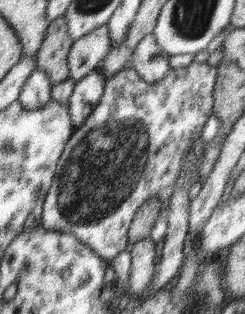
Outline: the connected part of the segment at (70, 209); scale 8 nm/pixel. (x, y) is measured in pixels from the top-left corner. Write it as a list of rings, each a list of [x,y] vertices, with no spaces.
[[[193,62],[190,65],[178,68],[170,69],[164,75],[164,78],[158,82],[146,83],[140,75],[130,65],[126,65],[121,71],[118,71],[116,75],[110,77],[105,81],[105,88],[100,99],[100,102],[94,107],[94,110],[88,115],[86,121],[83,121],[81,125],[76,129],[71,138],[67,141],[63,152],[61,153],[58,167],[56,167],[56,175],[54,175],[54,181],[47,191],[43,210],[41,213],[41,225],[44,229],[68,232],[75,235],[85,246],[93,249],[93,252],[100,257],[103,257],[107,261],[113,260],[121,251],[128,249],[129,245],[129,229],[138,211],[138,208],[152,196],[158,196],[163,203],[161,207],[162,215],[167,215],[167,205],[169,199],[180,173],[182,173],[182,167],[186,163],[192,165],[192,172],[190,172],[191,189],[190,194],[193,196],[200,186],[200,167],[202,167],[202,160],[204,157],[205,149],[208,147],[209,142],[203,141],[199,133],[202,131],[203,125],[207,122],[207,117],[213,115],[214,107],[214,86],[217,79],[217,67],[210,67],[206,63]]]

